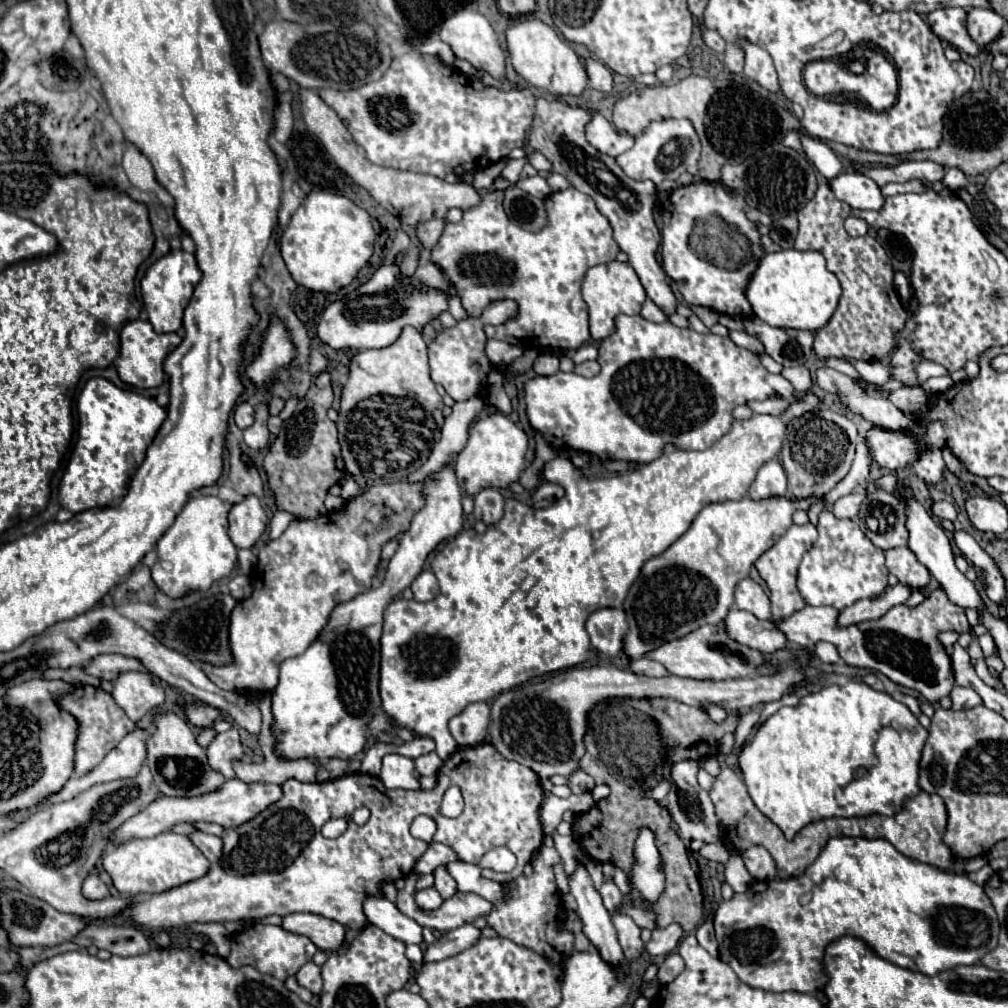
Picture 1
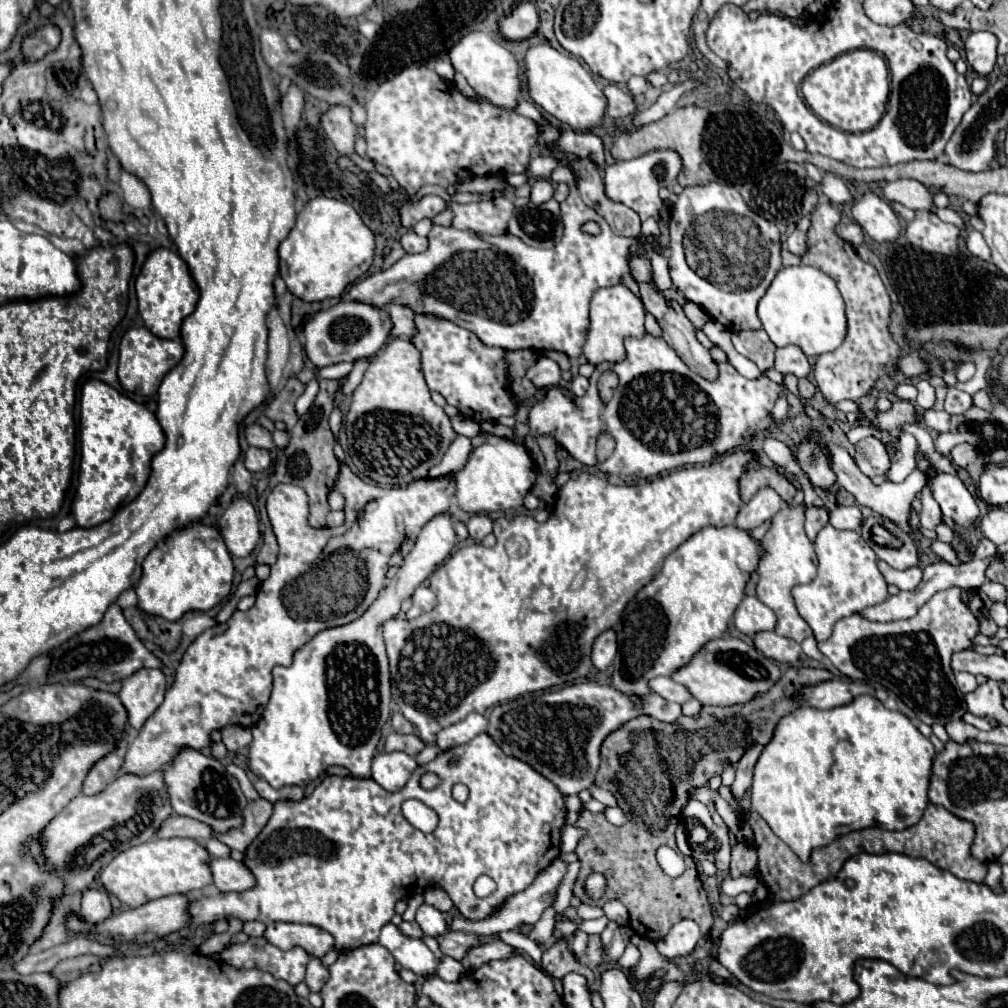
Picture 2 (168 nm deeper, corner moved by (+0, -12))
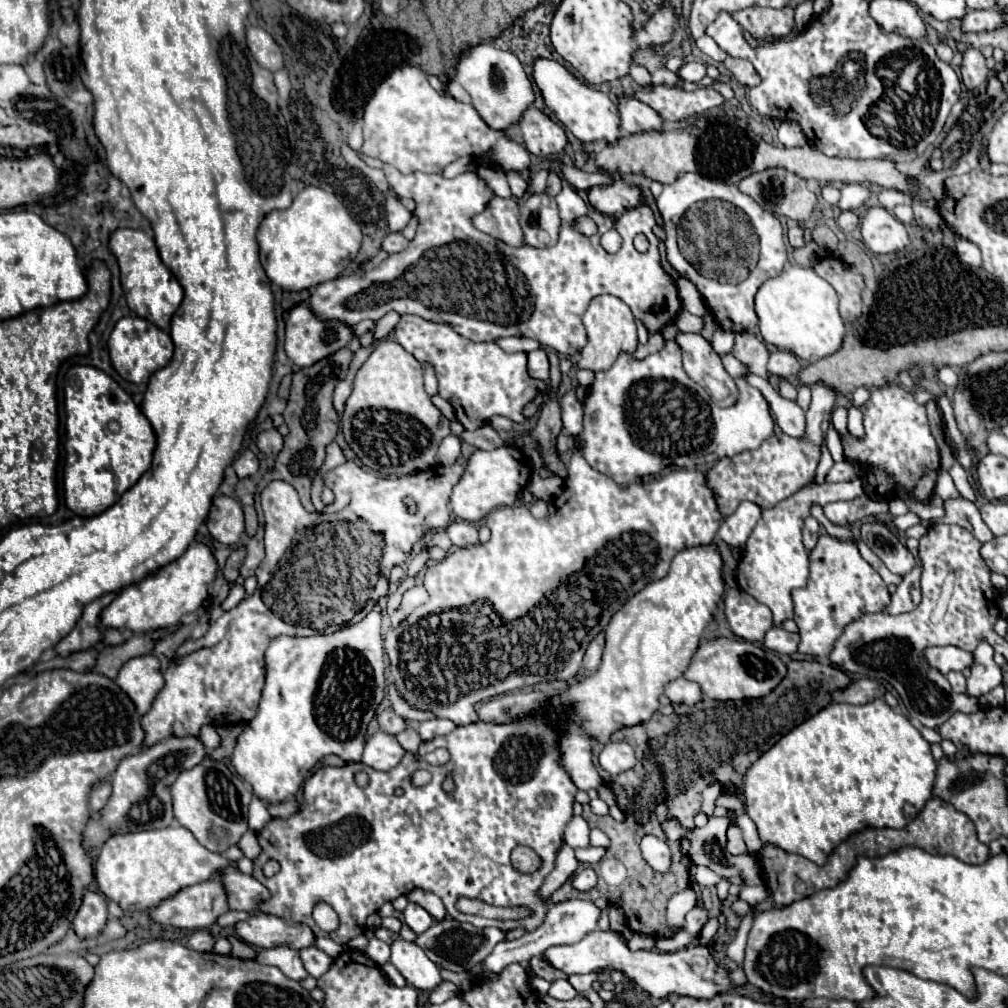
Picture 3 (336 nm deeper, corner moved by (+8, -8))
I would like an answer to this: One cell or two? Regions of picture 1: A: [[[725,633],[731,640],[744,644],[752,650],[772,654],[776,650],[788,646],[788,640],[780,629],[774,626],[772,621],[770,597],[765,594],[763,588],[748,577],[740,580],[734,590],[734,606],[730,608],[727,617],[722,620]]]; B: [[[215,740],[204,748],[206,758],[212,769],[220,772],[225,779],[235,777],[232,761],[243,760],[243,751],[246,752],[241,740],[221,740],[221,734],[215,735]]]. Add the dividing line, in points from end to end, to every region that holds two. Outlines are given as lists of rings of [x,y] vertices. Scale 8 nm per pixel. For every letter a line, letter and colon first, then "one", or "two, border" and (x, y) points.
A: two, border (734, 606), (750, 611), (759, 619), (771, 620)
B: one

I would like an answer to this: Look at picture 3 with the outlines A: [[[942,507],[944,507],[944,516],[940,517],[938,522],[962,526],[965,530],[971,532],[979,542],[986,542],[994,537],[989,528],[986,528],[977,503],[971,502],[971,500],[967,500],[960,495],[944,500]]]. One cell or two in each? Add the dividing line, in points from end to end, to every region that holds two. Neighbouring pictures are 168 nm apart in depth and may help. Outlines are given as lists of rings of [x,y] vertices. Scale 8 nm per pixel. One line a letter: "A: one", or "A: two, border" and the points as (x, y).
A: one

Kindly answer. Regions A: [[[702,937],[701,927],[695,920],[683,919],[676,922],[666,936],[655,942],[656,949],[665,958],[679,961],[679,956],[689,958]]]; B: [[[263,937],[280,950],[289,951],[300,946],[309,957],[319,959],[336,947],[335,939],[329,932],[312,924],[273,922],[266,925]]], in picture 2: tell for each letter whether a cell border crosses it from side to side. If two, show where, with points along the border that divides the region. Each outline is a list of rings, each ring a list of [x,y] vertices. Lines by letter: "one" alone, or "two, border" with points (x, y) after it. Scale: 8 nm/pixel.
A: one
B: one

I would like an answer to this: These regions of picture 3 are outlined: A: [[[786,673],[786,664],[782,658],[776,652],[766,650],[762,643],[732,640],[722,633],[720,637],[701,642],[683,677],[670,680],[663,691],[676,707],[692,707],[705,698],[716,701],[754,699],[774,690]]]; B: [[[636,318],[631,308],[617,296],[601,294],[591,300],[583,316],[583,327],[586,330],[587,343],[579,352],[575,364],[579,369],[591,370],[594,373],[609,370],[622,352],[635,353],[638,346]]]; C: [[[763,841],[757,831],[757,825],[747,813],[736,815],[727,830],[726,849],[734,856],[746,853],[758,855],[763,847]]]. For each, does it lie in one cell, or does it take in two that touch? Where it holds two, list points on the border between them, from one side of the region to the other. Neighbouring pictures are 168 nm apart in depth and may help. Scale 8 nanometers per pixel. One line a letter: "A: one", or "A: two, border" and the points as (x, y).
A: two, border (683, 677), (696, 682), (704, 691), (705, 697)
B: one
C: two, border (732, 823), (740, 830), (747, 852)

